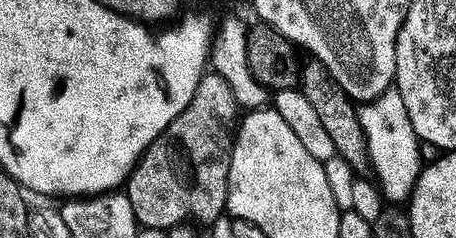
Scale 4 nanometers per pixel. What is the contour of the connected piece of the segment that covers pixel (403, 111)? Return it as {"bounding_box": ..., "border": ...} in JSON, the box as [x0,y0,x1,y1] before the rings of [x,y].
{"bounding_box":[358,90,425,203],"border":[[[396,90],[386,92],[380,99],[364,105],[358,116],[368,142],[370,165],[378,176],[376,179],[382,195],[388,203],[406,203],[417,188],[425,161],[423,162],[421,154],[422,141],[411,125],[410,114],[401,93]]]}

